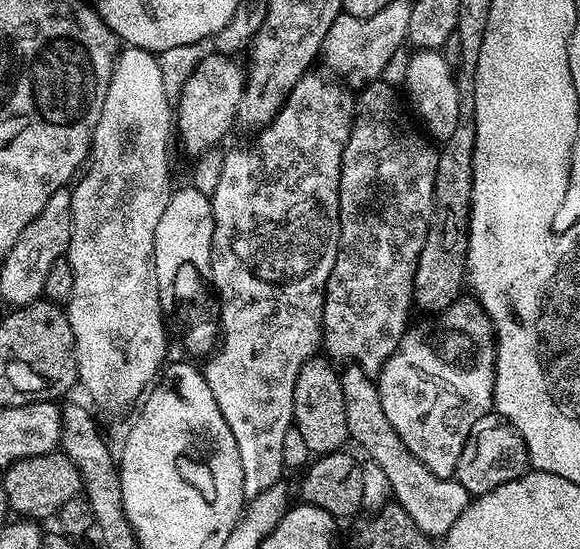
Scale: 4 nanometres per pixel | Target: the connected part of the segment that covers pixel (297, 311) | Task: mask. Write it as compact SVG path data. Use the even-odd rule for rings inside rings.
M316 71L305 72L276 116L245 148L223 153L221 178L211 196L214 230L210 281L220 299L220 316L218 347L203 361L202 371L230 434L234 434L242 462L242 490L248 498L270 490L286 472L282 438L294 424L294 382L300 367L321 347L324 287L330 270L334 270L338 250L340 167L352 129L354 96L339 79Z

